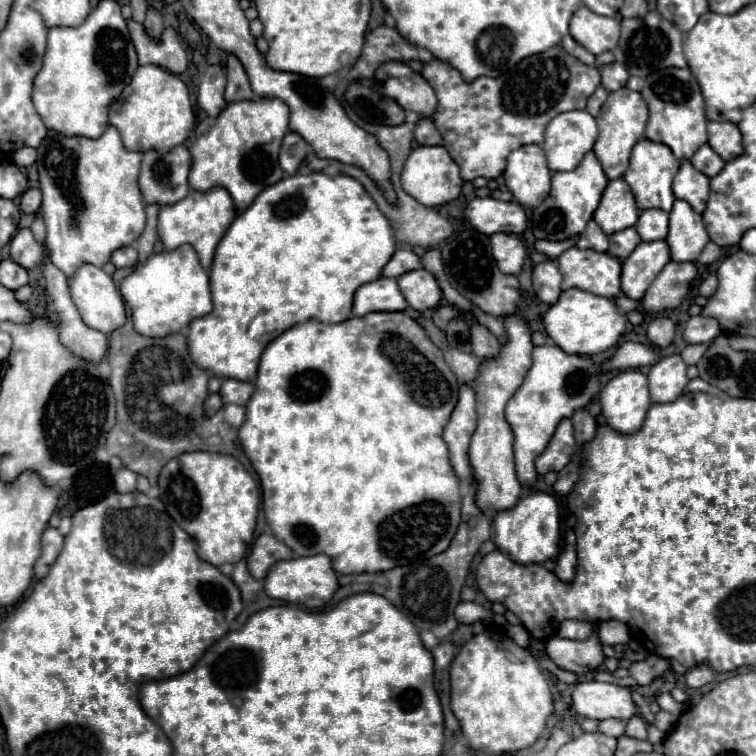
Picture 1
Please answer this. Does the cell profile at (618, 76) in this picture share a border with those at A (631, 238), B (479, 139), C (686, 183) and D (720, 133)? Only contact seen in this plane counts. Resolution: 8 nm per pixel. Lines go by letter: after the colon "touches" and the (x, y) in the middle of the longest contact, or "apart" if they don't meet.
A: apart
B: touches (599, 75)
C: apart
D: apart

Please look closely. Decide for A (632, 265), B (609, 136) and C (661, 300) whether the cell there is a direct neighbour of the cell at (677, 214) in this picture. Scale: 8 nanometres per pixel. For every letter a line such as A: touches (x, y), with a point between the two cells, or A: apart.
A: touches (668, 249)
B: apart
C: touches (684, 261)

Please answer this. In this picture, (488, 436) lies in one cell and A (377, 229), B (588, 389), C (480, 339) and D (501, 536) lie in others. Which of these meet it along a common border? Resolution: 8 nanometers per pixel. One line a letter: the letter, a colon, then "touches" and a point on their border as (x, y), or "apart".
A: apart
B: touches (510, 426)
C: touches (492, 358)
D: touches (510, 508)

